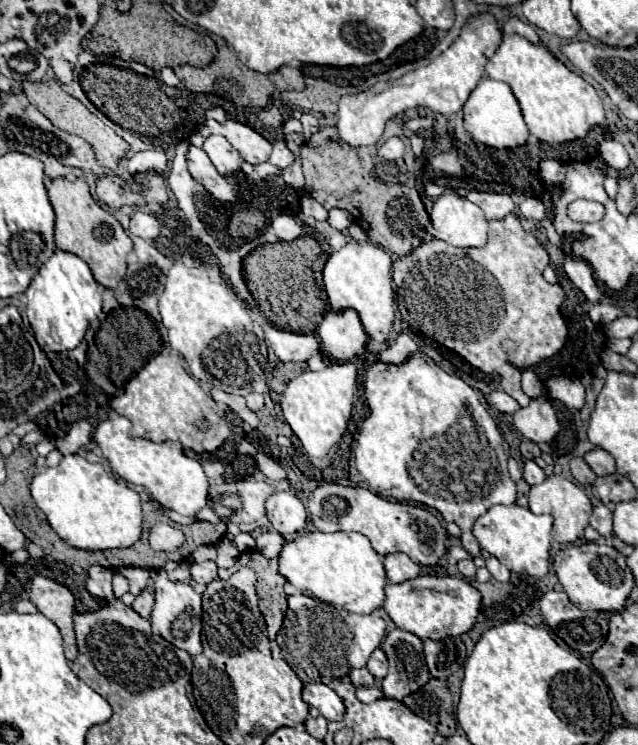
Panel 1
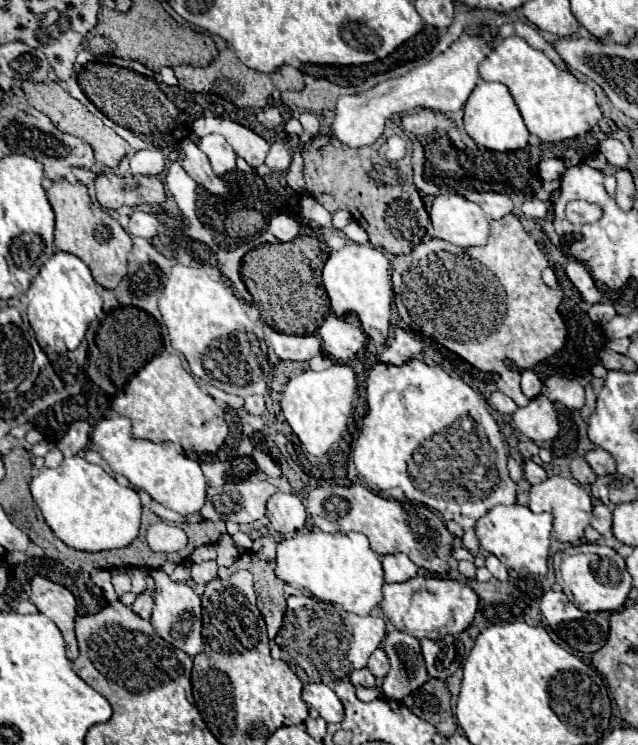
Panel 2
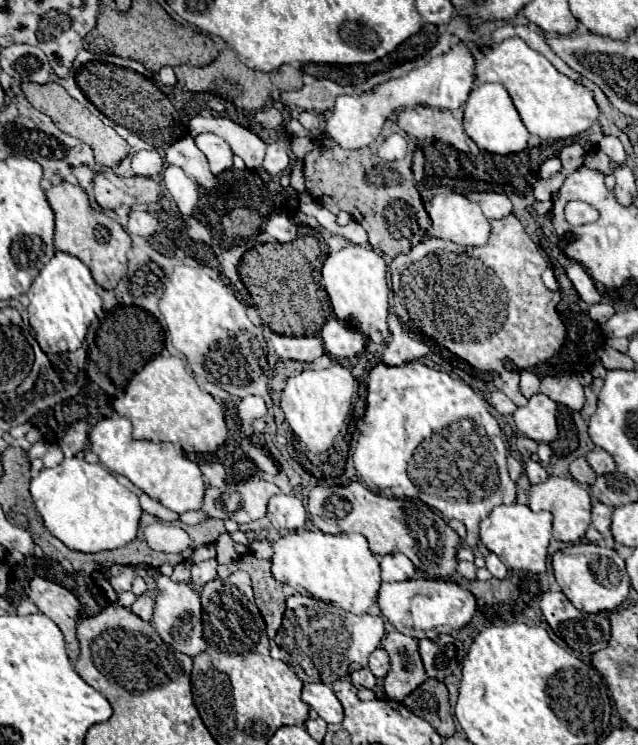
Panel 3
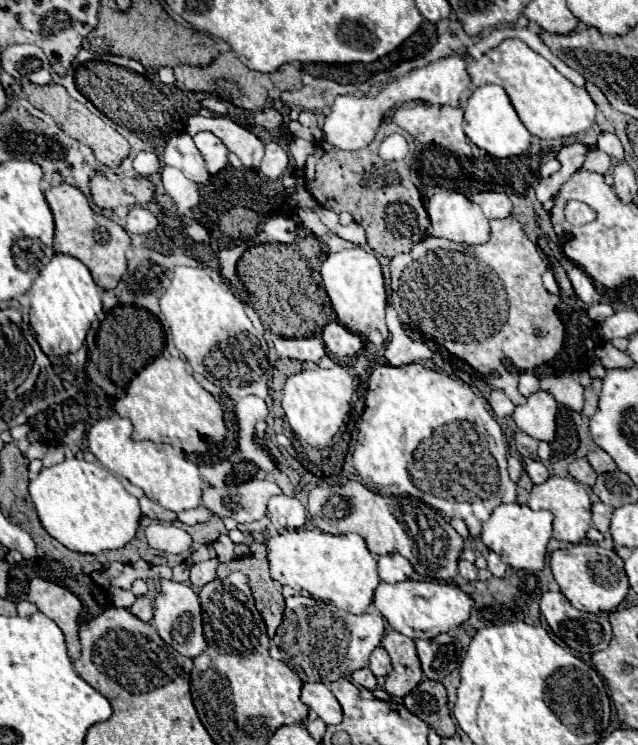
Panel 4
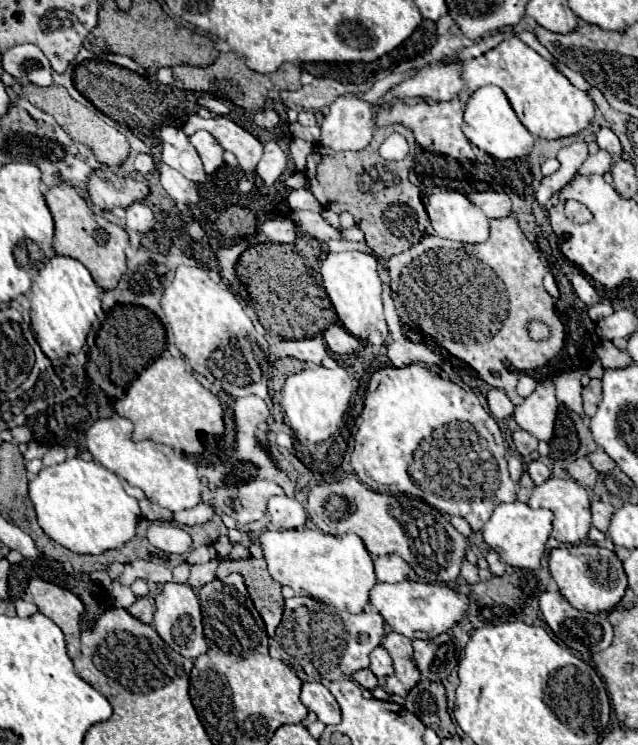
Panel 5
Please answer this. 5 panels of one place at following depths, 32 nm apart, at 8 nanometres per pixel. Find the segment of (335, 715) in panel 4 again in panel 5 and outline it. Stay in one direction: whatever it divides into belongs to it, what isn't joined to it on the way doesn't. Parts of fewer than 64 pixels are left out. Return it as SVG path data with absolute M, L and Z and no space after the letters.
M306 682L302 686L302 704L312 710L320 722L324 724L338 724L340 722L340 706L336 698L328 692L328 688L320 682Z

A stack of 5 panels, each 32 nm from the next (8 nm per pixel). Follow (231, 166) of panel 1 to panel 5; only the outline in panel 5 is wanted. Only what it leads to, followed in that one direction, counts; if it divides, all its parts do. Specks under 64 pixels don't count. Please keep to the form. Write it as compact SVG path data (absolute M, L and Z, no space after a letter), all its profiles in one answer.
M198 130L192 136L188 136L188 140L194 146L194 150L198 152L198 156L202 158L206 174L212 174L216 168L220 168L224 164L224 158L222 158L224 148L220 148L220 144L216 144L216 140L212 140L212 134Z

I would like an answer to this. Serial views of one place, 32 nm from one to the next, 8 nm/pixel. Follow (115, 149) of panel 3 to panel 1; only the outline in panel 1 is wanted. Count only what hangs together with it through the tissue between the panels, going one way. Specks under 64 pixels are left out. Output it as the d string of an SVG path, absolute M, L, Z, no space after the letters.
M24 80L24 94L26 98L30 100L30 104L34 108L38 108L56 128L68 132L68 134L74 134L74 136L80 136L84 138L96 152L96 160L100 166L106 166L106 168L116 168L118 162L128 154L130 146L126 140L122 140L110 126L106 126L98 116L94 116L80 100L76 100L74 96L70 96L68 92L64 92L60 88L60 84L56 80L46 80L46 82L30 82L30 80Z

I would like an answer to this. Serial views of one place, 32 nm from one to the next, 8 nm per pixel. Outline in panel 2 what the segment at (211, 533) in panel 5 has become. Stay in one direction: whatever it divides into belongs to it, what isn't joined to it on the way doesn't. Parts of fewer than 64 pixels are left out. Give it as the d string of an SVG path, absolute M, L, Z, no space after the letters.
M202 520L198 524L184 524L184 530L190 538L190 548L198 548L204 544L214 544L220 538L220 534L226 532L226 526L222 520Z

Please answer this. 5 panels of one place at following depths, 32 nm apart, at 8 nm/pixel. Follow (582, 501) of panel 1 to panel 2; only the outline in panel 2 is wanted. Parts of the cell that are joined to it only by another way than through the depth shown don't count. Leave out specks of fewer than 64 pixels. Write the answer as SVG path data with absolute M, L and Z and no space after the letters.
M550 476L548 480L532 486L528 508L532 512L550 512L554 516L552 538L556 538L558 542L570 542L570 544L576 544L584 538L584 530L590 524L590 516L592 516L592 504L590 504L588 492L580 484L562 476Z

